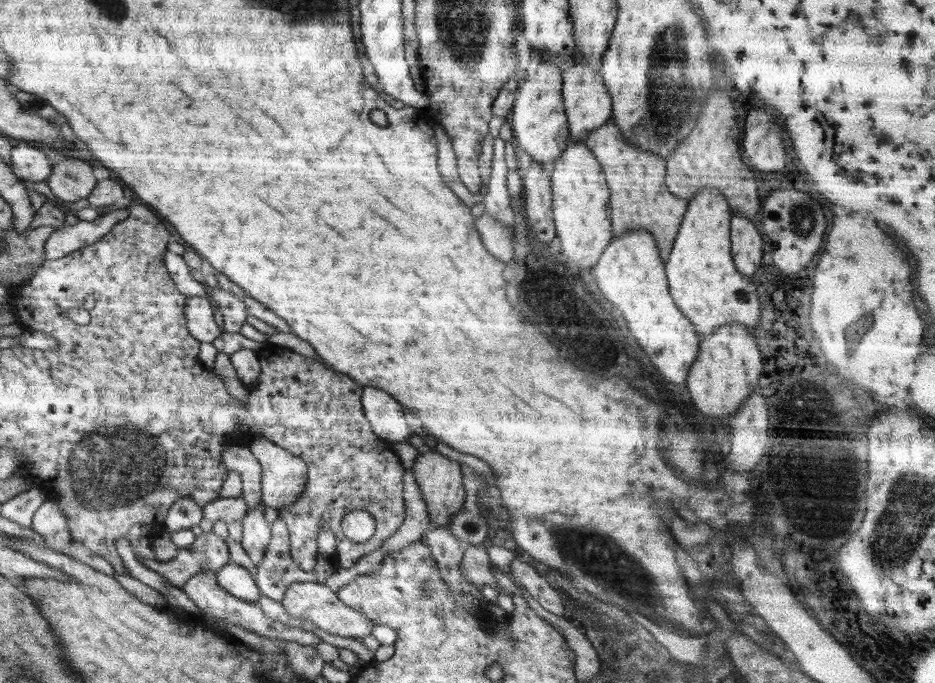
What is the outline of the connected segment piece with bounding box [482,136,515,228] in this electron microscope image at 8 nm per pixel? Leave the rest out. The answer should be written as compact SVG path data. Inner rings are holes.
M499 136L496 137L493 148L490 183L482 204L484 204L485 213L493 216L494 220L502 222L506 227L513 228L515 217L510 206L511 195L507 189L509 170L505 161L505 141Z

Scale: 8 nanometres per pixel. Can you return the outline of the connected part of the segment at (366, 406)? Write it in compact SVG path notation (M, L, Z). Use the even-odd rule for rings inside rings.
M363 387L363 411L378 439L390 444L409 442L410 428L402 405L387 392L376 387Z

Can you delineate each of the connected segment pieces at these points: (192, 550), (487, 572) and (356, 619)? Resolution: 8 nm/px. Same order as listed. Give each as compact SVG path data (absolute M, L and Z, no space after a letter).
M213 530L195 537L189 547L179 548L177 556L168 562L142 558L136 553L134 555L145 567L158 572L179 589L196 573L216 572L231 560L228 540L220 538Z
M470 545L465 549L461 562L461 573L481 590L485 586L491 586L497 592L504 593L502 587L496 583L488 553L482 545Z
M297 582L291 584L289 593L282 597L281 603L286 612L293 617L308 619L317 627L338 636L362 639L371 634L375 624L365 614L346 606L331 588L317 582Z

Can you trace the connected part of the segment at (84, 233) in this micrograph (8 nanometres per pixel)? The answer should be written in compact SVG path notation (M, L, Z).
M124 208L120 212L100 216L93 222L80 221L73 226L68 225L56 230L44 243L44 261L42 263L46 260L64 258L74 250L78 251L89 244L94 244L106 233L112 231L114 225L126 219L128 210L129 208Z

